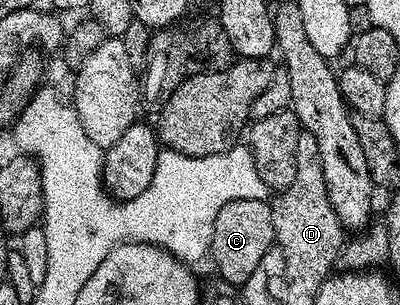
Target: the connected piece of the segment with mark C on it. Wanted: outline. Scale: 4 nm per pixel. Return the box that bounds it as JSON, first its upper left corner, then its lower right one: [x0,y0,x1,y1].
[210,200,275,286]

